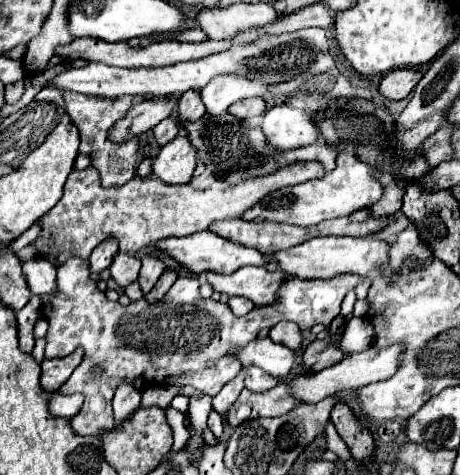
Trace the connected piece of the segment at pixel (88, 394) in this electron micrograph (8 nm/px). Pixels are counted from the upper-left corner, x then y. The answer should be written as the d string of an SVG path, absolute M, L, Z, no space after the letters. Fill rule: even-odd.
M71 258L63 266L57 268L57 296L41 296L43 300L43 316L49 320L49 332L45 336L47 358L65 358L77 348L83 348L85 356L83 362L75 368L75 372L69 376L69 380L59 388L59 393L71 395L81 393L85 396L85 404L77 416L71 418L71 426L81 436L99 436L99 430L111 430L115 426L111 400L113 392L119 382L127 380L133 382L135 378L143 378L149 386L195 386L197 390L205 392L207 396L217 396L219 390L231 382L241 366L237 358L225 358L225 354L231 348L245 346L251 340L257 338L257 334L263 328L271 328L281 320L295 322L301 330L309 330L315 324L329 326L335 316L341 312L341 302L349 290L353 290L359 284L359 276L355 274L341 274L339 278L331 280L301 280L287 276L283 280L283 288L279 288L279 298L271 306L255 306L247 316L235 316L227 304L203 300L199 296L199 278L195 274L177 278L177 282L171 286L167 296L157 304L147 304L145 298L139 302L131 302L129 306L121 306L119 302L109 302L105 294L97 288L97 284L89 276L89 262L81 258ZM99 366L101 374L93 374L93 368Z

